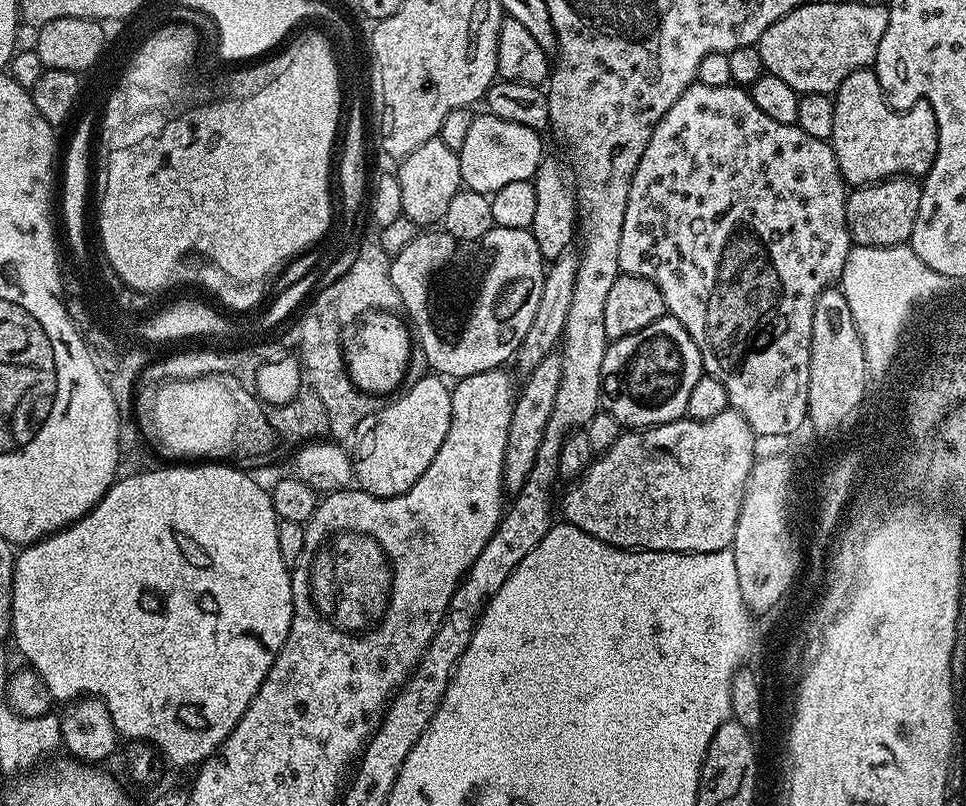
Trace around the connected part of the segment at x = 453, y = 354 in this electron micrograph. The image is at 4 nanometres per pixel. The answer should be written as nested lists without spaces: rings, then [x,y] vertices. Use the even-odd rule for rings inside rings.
[[[492,227],[482,238],[474,242],[461,244],[450,233],[443,230],[424,230],[415,235],[408,245],[391,257],[390,278],[394,282],[394,290],[398,290],[398,298],[402,298],[405,313],[414,333],[415,343],[424,351],[423,359],[433,373],[441,377],[459,378],[470,374],[482,374],[482,370],[499,368],[507,365],[515,357],[520,348],[522,338],[526,338],[526,330],[530,330],[530,322],[534,322],[534,310],[538,310],[538,298],[542,298],[542,282],[546,271],[544,255],[538,250],[538,242],[534,242],[531,231],[527,228],[498,228]]]

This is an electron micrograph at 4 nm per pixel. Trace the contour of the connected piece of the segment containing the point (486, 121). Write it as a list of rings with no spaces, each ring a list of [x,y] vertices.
[[[491,114],[473,115],[470,131],[462,138],[459,150],[460,182],[463,187],[478,194],[491,197],[492,193],[502,190],[509,182],[522,182],[535,177],[541,160],[546,155],[541,133],[530,126],[518,122],[506,122]]]

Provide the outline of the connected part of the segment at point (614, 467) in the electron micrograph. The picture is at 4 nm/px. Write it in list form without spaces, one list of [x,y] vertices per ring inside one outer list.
[[[731,410],[705,420],[681,418],[652,428],[628,430],[564,492],[564,516],[569,524],[615,548],[650,552],[717,552],[732,547],[748,475],[758,459],[758,437],[742,414]]]

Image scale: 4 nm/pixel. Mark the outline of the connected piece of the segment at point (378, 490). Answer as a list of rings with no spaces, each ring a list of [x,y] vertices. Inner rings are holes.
[[[436,374],[421,376],[410,390],[401,392],[398,399],[381,404],[374,414],[366,414],[366,418],[358,422],[350,444],[355,483],[375,496],[397,496],[410,490],[410,486],[426,474],[426,466],[434,462],[434,454],[438,454],[446,430],[450,430],[451,417],[449,385]]]

